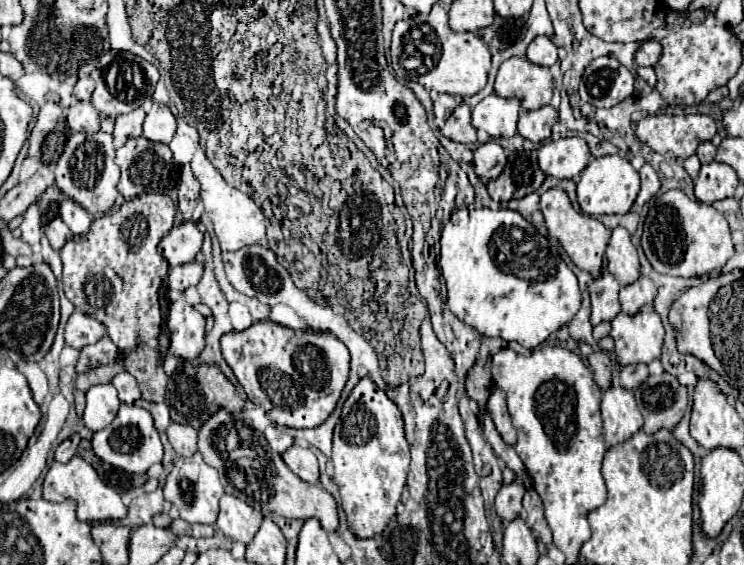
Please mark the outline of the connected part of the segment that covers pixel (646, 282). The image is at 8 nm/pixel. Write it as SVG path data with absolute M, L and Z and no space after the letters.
M642 276L634 284L624 286L620 290L620 304L622 304L624 314L636 314L640 306L652 304L654 298L656 298L656 288L648 276Z

